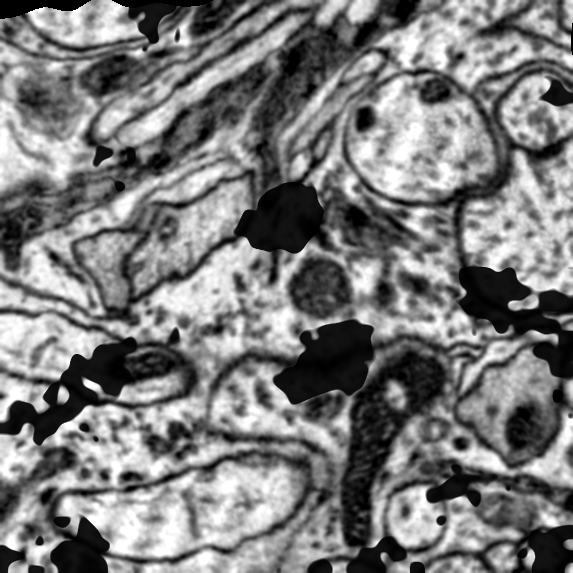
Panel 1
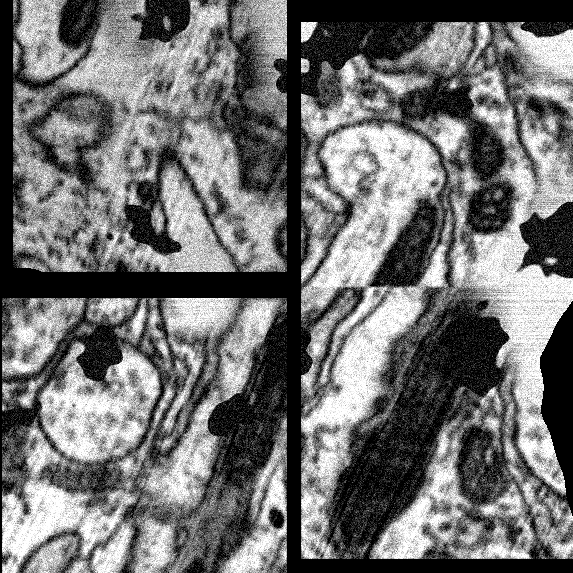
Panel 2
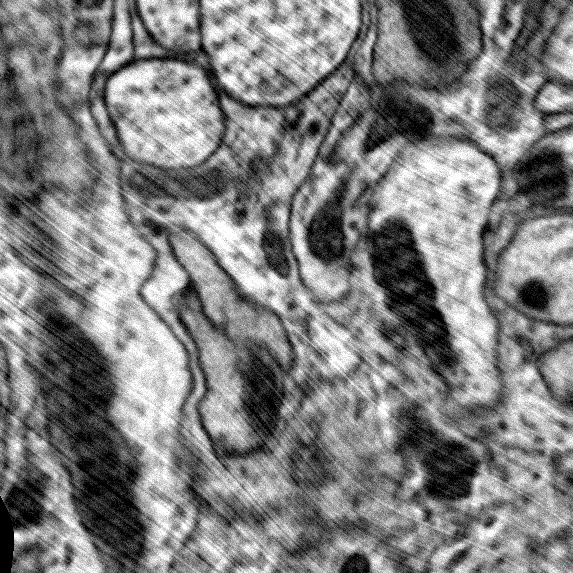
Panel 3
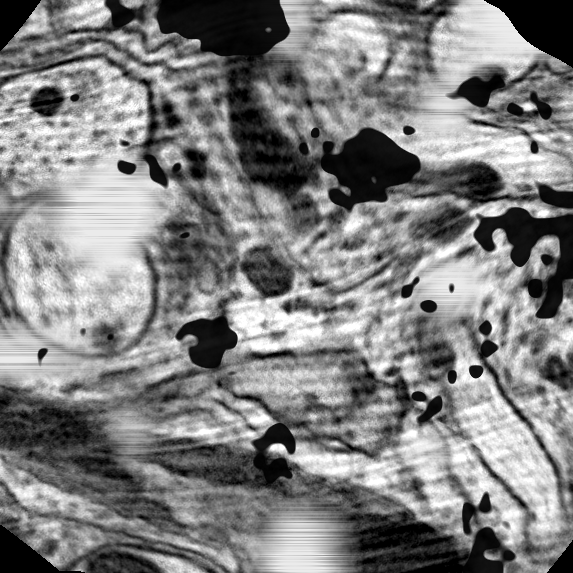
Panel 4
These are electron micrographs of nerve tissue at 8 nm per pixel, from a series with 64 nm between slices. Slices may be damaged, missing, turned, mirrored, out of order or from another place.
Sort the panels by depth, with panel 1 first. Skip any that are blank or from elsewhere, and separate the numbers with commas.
1, 4, 2, 3

